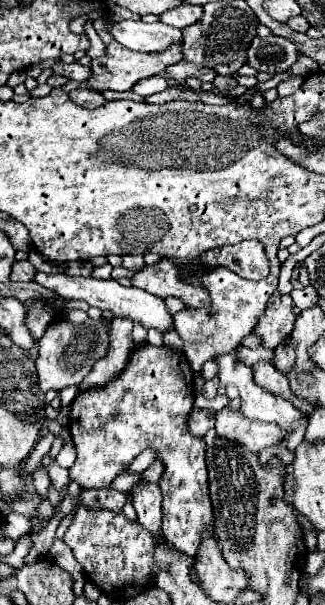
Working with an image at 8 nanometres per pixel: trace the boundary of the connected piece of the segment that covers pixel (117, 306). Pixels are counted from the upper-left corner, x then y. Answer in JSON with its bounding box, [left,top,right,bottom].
[33,272,173,332]

